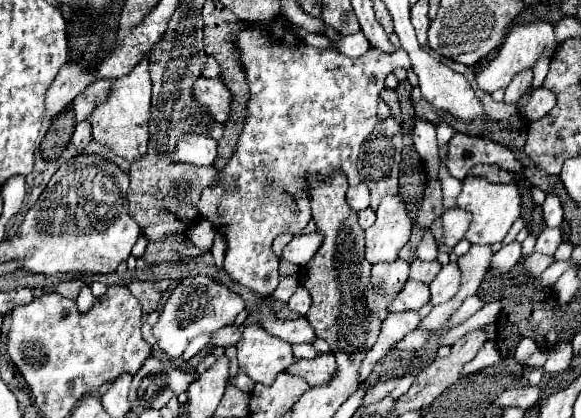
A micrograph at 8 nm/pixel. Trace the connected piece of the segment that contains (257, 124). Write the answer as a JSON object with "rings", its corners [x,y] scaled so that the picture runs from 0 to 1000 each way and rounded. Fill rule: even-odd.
{"rings":[[[478,43],[460,55],[425,55],[425,69],[408,74],[401,89],[429,208],[425,280],[401,376],[377,409],[370,438],[346,457],[346,471],[332,495],[367,538],[373,557],[384,562],[391,581],[384,644],[394,663],[429,687],[435,701],[463,711],[480,677],[480,620],[466,600],[470,572],[480,557],[518,562],[535,529],[528,423],[539,419],[549,433],[563,428],[573,409],[583,409],[597,423],[601,447],[618,438],[618,361],[649,299],[649,246],[659,218],[659,194],[680,160],[704,165],[707,156],[694,117],[666,132],[639,112],[621,136],[597,136],[577,112],[546,117],[506,89],[503,65]]]}

